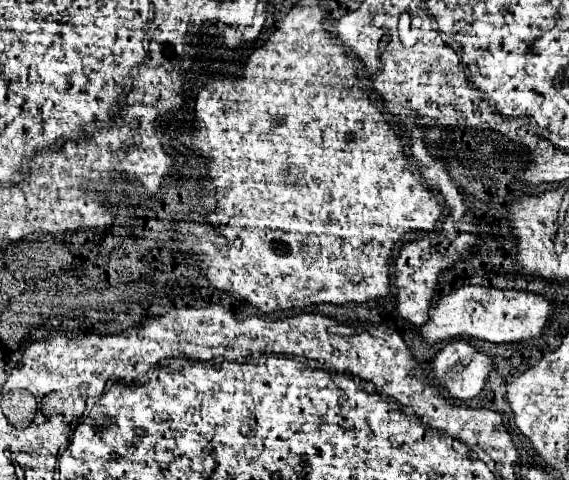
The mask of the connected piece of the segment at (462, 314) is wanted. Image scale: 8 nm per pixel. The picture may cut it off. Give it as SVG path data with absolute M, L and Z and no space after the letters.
M460 286L442 296L430 310L424 326L418 328L426 344L438 344L452 336L482 338L488 342L520 342L540 336L550 320L550 304L542 294L524 290L498 290L486 286Z

